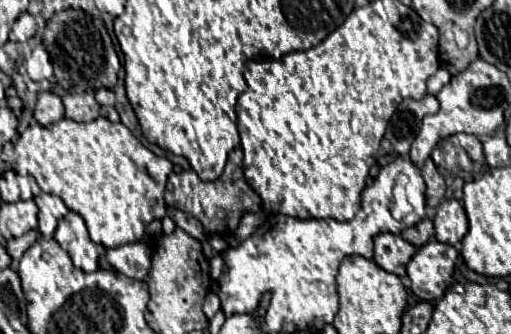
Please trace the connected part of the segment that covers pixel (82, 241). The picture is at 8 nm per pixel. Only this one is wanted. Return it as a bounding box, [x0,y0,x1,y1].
[54,212,98,272]

